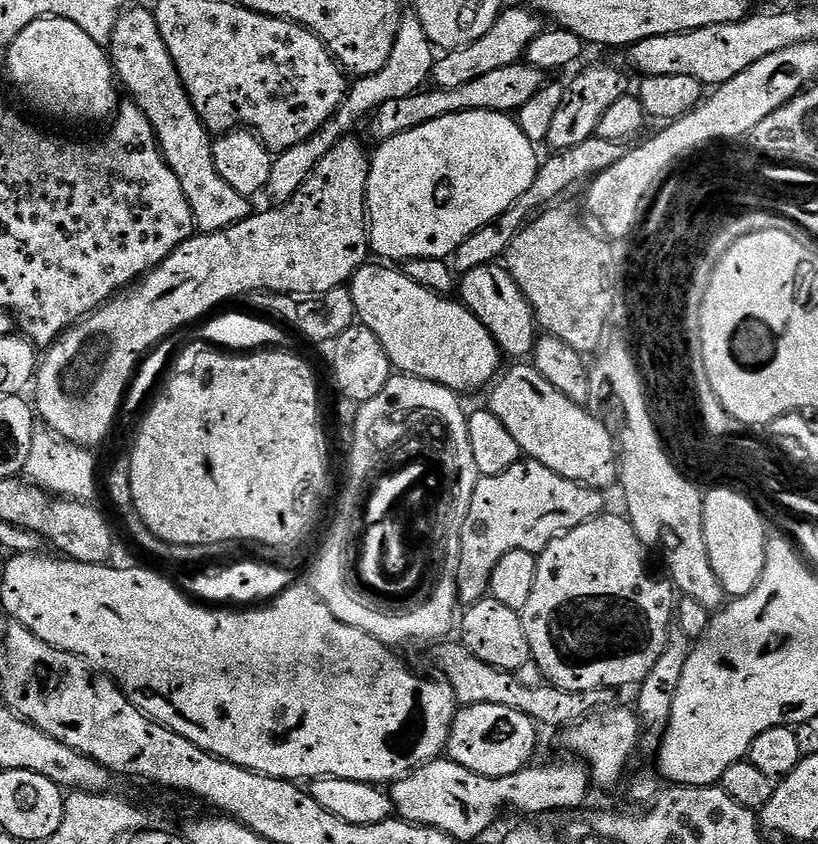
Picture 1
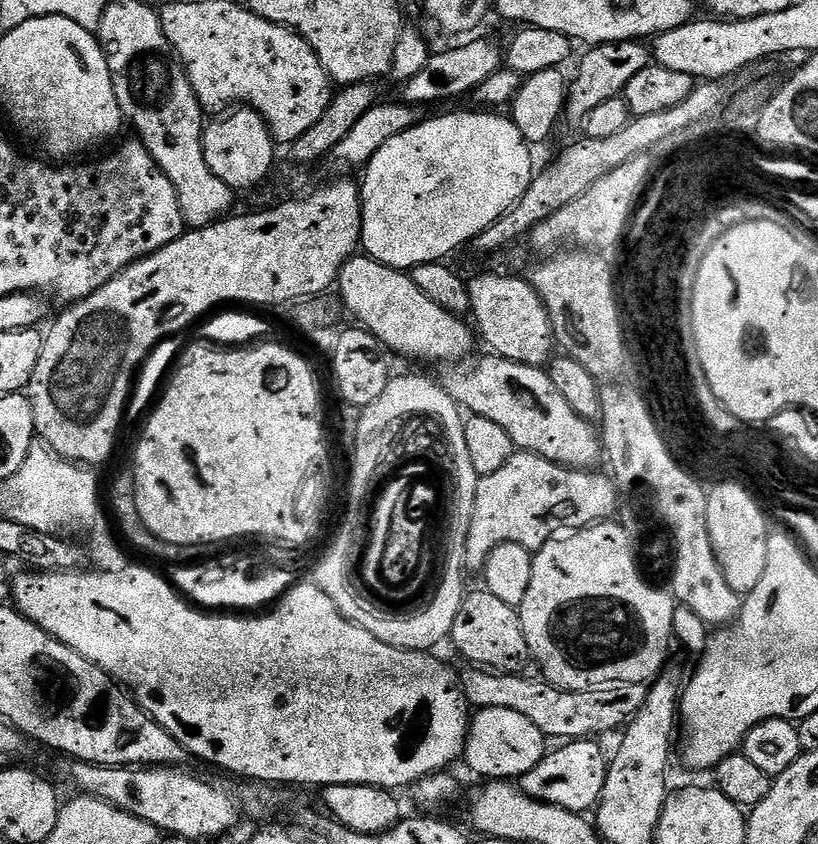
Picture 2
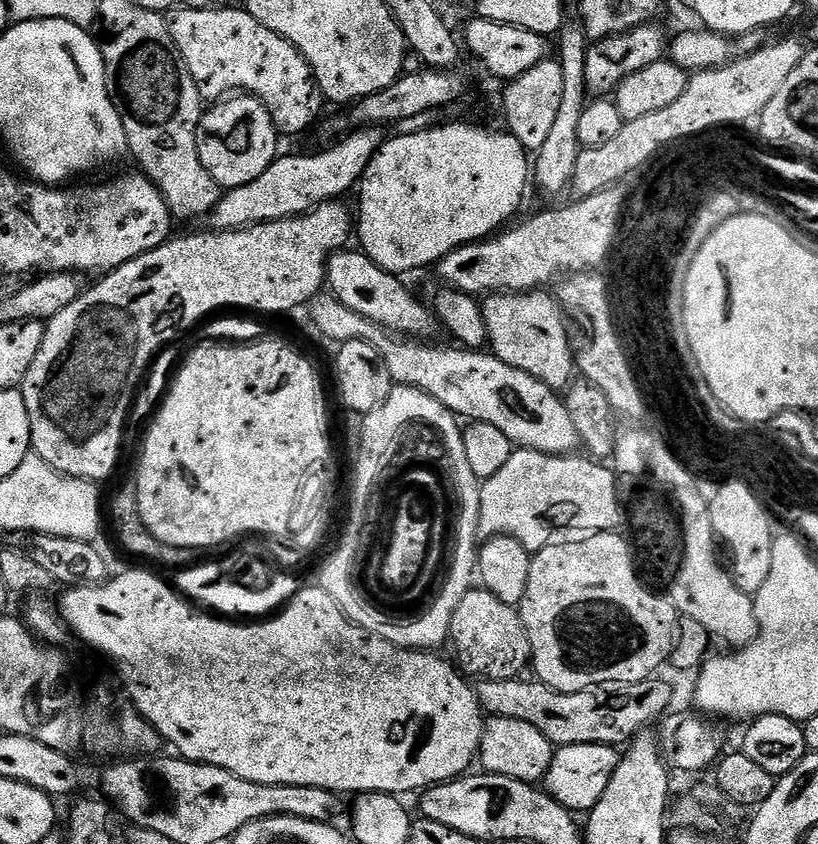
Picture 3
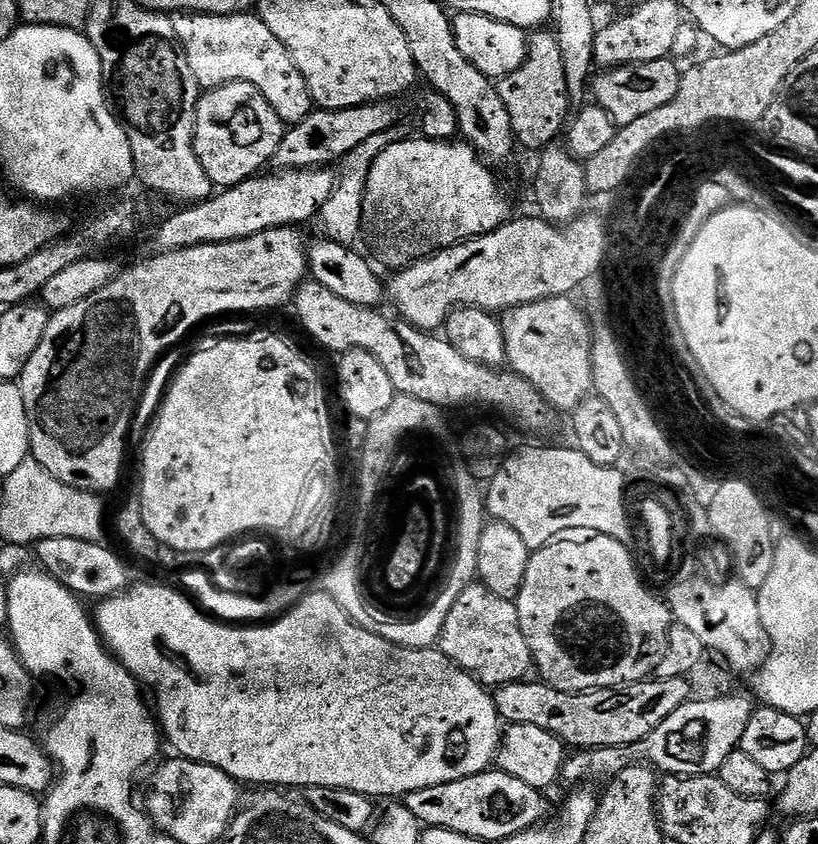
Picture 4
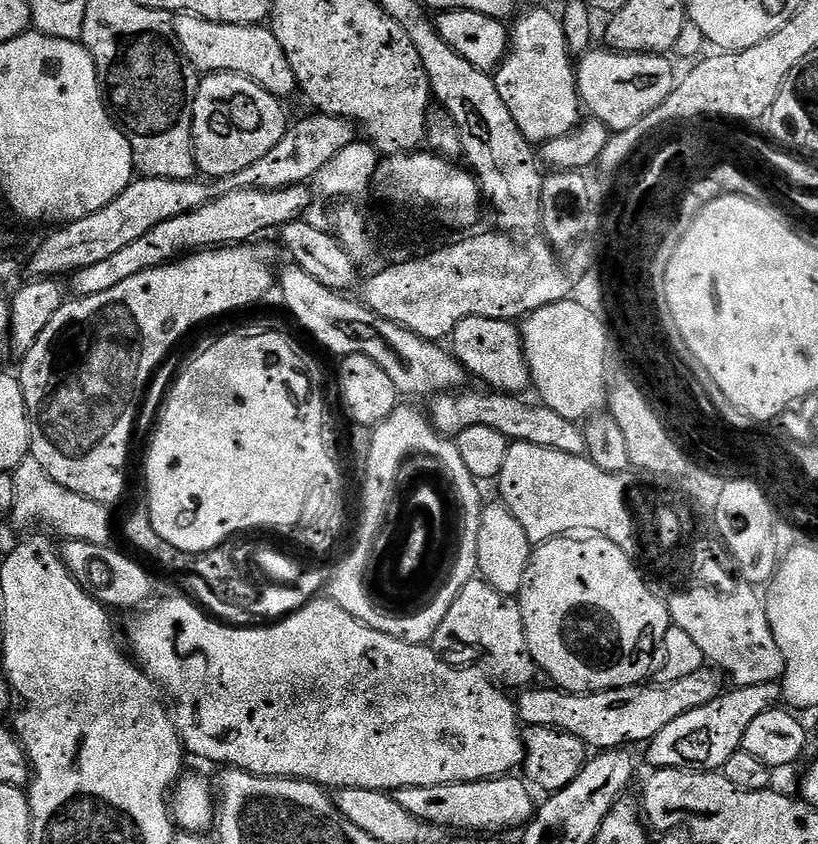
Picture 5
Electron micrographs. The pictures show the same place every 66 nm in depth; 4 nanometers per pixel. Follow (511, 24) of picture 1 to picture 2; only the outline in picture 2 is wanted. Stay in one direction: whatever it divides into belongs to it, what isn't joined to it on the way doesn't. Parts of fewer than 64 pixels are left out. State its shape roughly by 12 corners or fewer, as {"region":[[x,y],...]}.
{"region":[[501,45],[429,55],[399,99],[425,106],[473,93],[502,68]]}

